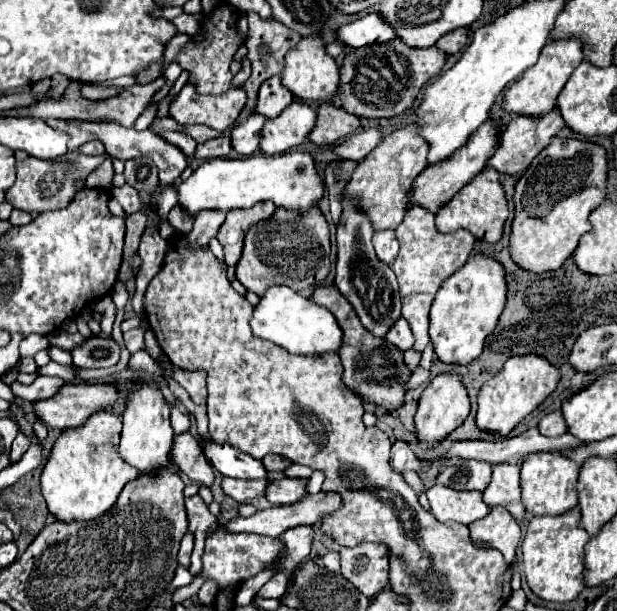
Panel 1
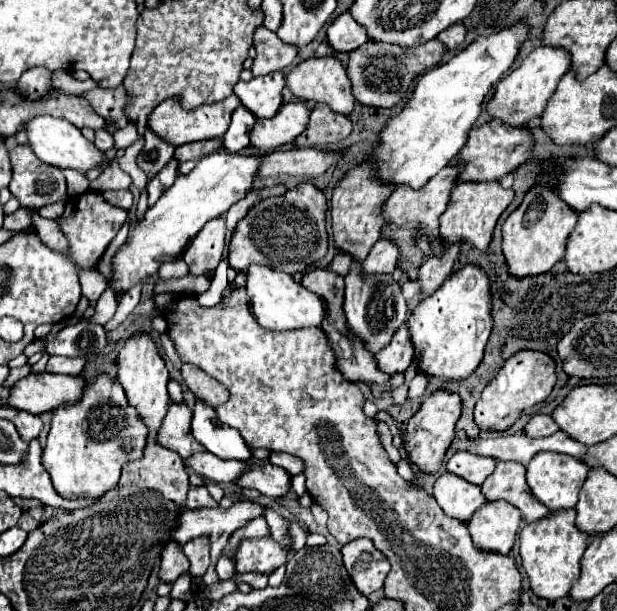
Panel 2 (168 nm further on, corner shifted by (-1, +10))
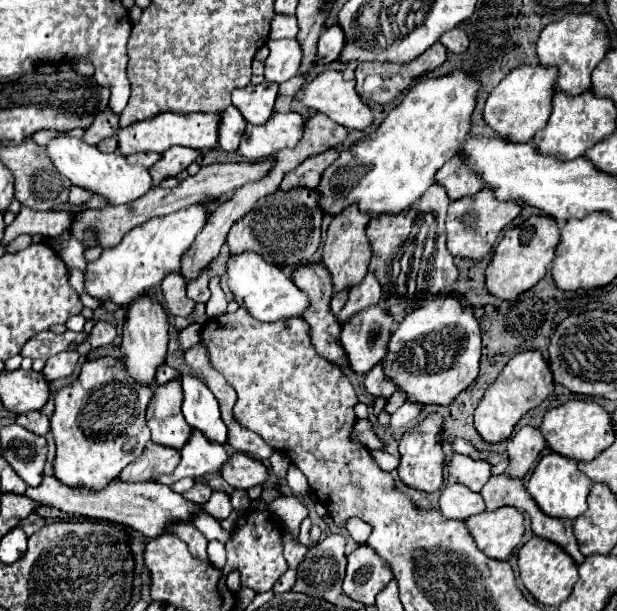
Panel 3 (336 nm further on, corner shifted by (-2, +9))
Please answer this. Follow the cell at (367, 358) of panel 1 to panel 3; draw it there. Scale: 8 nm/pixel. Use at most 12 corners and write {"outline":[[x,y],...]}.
{"outline":[[324,265],[292,273],[308,293],[304,313],[314,349],[344,367],[340,323],[330,309],[332,281]]}

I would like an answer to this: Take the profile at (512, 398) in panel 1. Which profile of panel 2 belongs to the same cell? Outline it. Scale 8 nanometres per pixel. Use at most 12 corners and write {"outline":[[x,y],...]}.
{"outline":[[549,354],[511,356],[485,386],[475,424],[507,430],[555,386]]}

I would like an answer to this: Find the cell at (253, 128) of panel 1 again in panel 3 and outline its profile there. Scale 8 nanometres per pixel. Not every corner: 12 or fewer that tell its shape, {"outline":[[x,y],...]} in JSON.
{"outline":[[234,105],[220,117],[220,149],[236,151],[246,121]]}

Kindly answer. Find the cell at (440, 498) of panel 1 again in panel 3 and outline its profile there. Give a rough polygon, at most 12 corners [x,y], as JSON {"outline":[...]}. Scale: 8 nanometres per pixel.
{"outline":[[460,483],[444,487],[446,519],[468,519],[486,507],[480,493]]}

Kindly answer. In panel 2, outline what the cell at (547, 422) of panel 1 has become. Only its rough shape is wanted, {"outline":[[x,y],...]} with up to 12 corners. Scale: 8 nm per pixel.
{"outline":[[537,414],[525,424],[529,438],[551,436],[559,426],[551,416]]}

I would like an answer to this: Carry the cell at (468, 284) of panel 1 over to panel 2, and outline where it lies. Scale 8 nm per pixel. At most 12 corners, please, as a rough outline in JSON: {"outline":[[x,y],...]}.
{"outline":[[461,268],[411,312],[423,374],[465,380],[483,360],[491,292]]}

